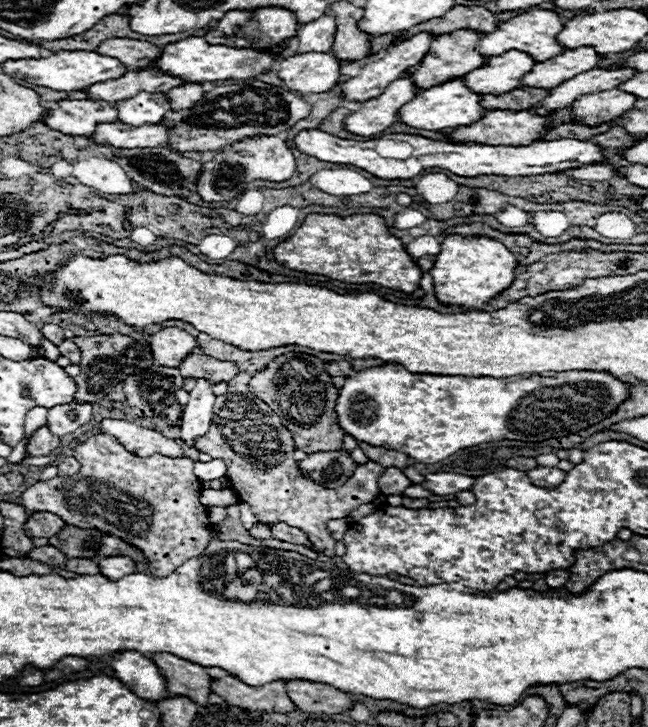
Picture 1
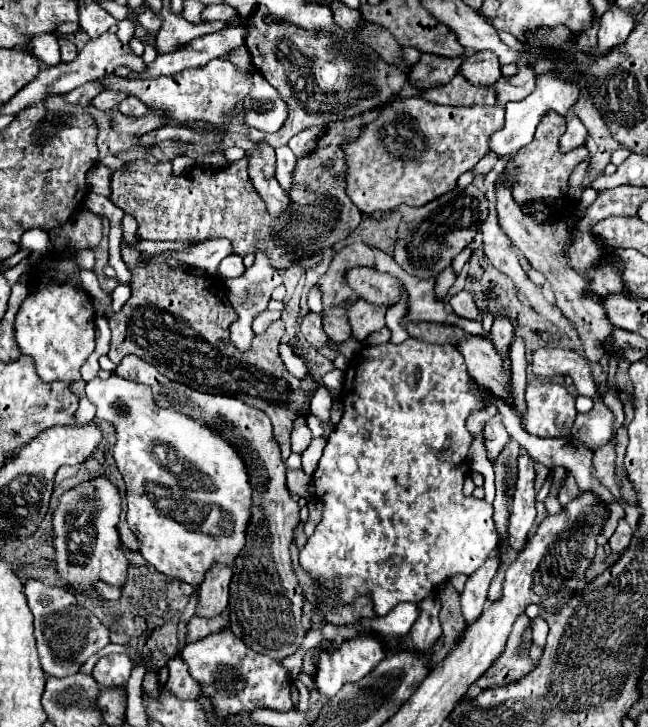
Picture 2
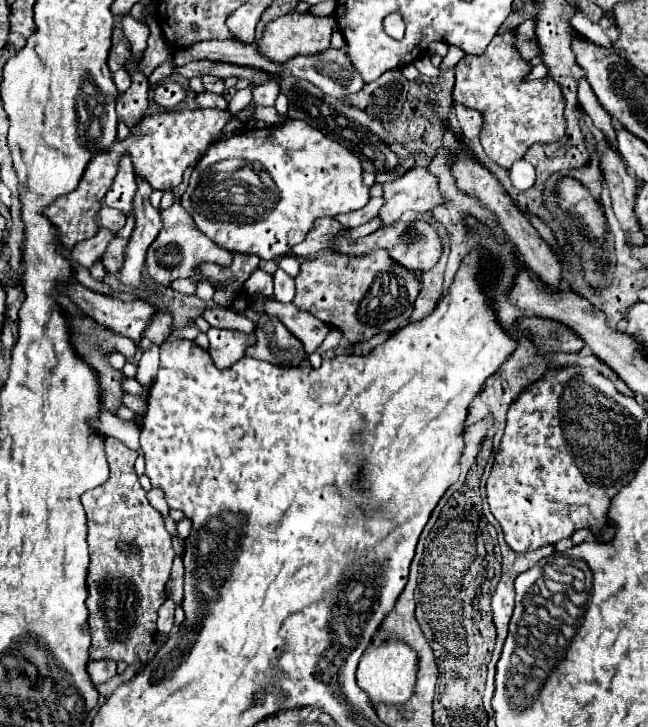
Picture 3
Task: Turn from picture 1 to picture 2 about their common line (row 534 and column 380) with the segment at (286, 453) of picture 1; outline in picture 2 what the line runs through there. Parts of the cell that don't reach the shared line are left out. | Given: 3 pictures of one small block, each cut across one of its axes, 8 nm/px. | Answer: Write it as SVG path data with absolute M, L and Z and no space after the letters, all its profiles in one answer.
M356 300L356 304L348 304L348 320L352 326L352 338L358 342L364 342L372 332L384 328L384 314L388 308L380 308L374 304L368 304L366 300Z

